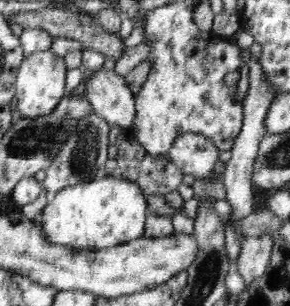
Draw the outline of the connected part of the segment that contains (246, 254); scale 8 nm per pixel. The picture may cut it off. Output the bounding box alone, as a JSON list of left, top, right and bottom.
[236,235,273,287]

